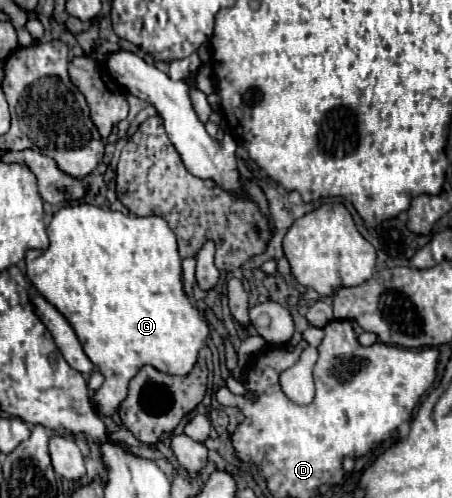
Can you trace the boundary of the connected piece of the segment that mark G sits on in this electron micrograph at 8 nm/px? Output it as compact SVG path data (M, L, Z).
M82 203L58 209L46 233L50 247L26 263L26 275L38 293L66 317L78 335L84 353L106 377L104 385L94 395L96 411L100 415L110 417L120 409L130 379L146 363L170 375L190 373L198 351L208 337L208 325L184 293L182 259L178 255L176 235L162 217L134 217Z

